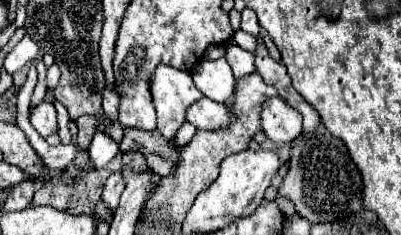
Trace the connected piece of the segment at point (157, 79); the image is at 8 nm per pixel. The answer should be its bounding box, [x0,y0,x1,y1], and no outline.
[150,65,202,139]

